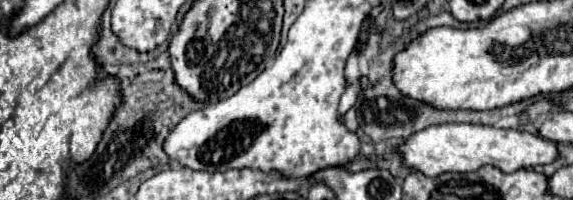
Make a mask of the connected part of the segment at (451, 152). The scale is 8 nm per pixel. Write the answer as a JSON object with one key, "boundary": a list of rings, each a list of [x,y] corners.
{"boundary":[[[445,123],[431,125],[409,135],[397,147],[405,167],[413,167],[427,177],[437,177],[441,173],[467,173],[477,171],[483,165],[495,165],[505,173],[513,173],[521,167],[535,167],[555,161],[557,145],[547,143],[547,139],[513,129],[497,129],[489,125],[471,125],[471,123]]]}

